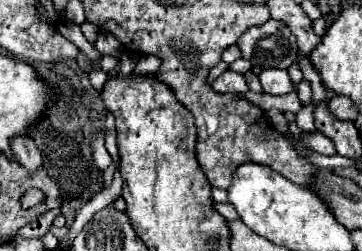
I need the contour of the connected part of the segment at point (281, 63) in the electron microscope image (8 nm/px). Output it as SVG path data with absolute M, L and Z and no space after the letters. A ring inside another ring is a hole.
M268 19L262 25L250 27L240 39L238 47L242 57L254 67L288 69L296 61L296 37L288 31L284 21Z

